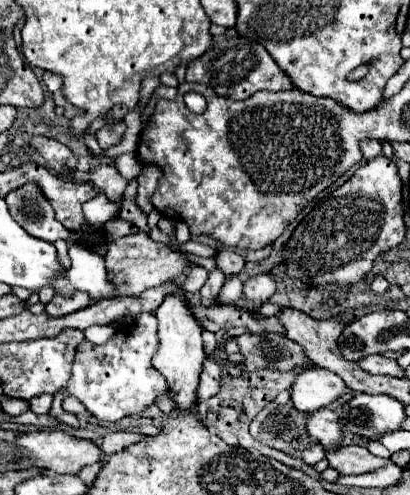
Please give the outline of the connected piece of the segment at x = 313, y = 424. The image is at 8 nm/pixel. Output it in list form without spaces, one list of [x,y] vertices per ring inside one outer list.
[[[327,406],[315,410],[313,414],[305,414],[305,430],[329,450],[335,450],[335,446],[339,446],[339,440],[343,438],[343,426],[337,414]]]

